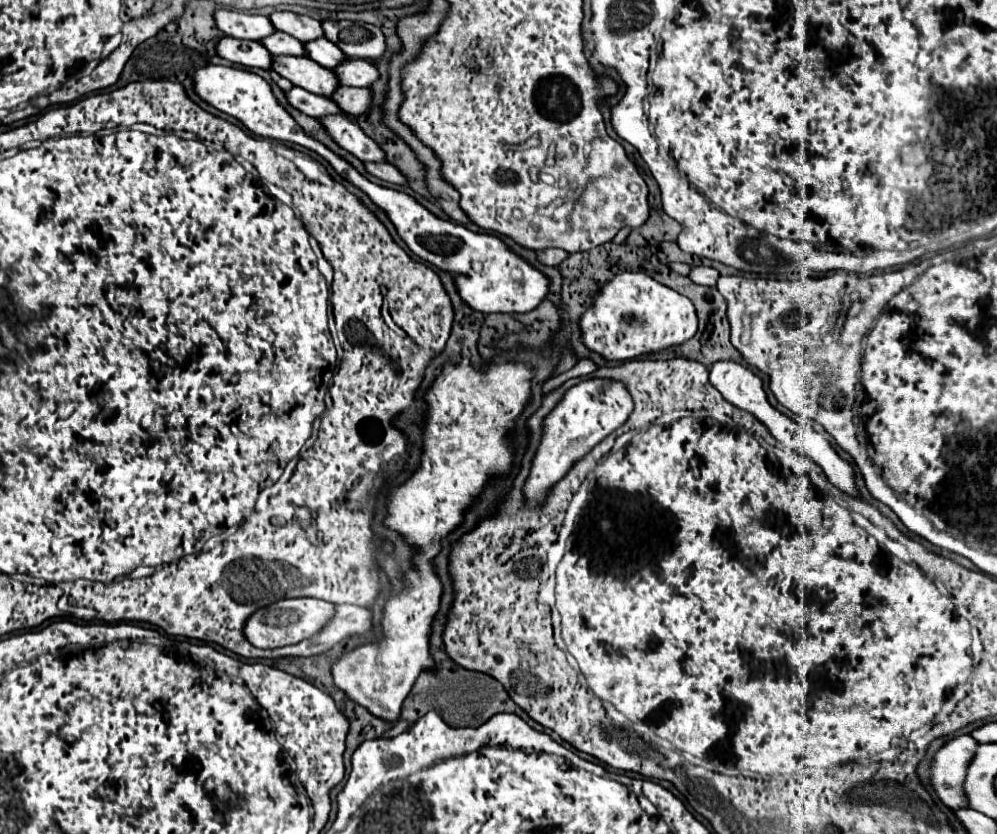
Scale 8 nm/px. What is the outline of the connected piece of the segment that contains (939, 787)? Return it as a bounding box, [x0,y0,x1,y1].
[931,736,979,810]

